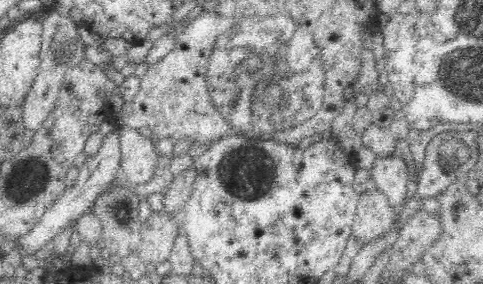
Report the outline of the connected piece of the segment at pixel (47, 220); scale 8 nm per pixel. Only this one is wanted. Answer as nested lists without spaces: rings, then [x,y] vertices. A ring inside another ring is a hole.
[[[122,120],[115,121],[117,132],[112,132],[102,139],[101,148],[95,156],[87,156],[85,164],[79,169],[79,176],[75,184],[63,191],[47,207],[42,219],[34,224],[30,232],[26,232],[16,239],[20,252],[25,259],[33,259],[33,254],[40,251],[42,247],[51,243],[52,236],[61,229],[68,227],[72,221],[78,220],[89,209],[92,208],[94,199],[105,191],[108,184],[115,178],[116,172],[120,169],[120,144],[118,141],[118,132],[122,127]]]

